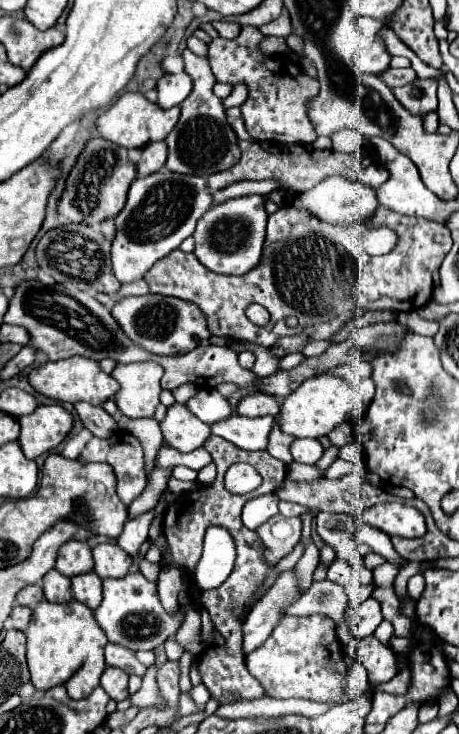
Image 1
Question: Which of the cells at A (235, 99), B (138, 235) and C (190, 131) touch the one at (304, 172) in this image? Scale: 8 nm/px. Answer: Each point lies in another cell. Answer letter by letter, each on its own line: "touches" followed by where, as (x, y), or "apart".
A: apart
B: touches (206, 185)
C: touches (232, 165)

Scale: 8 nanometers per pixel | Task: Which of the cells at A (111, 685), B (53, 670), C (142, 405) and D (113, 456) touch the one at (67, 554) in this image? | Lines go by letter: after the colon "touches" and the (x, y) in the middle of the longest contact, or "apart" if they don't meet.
A: apart
B: apart
C: apart
D: apart

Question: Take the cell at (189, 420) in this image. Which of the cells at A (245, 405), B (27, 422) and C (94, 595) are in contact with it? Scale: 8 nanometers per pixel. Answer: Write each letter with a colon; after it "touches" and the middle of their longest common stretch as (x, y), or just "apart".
A: apart
B: apart
C: apart

